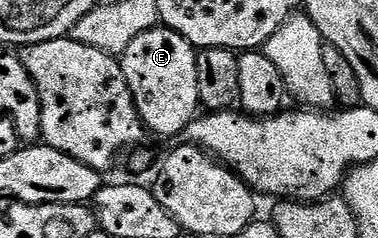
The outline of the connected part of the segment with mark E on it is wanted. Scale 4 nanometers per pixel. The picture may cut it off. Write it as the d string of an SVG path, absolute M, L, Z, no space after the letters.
M160 24L153 29L143 32L143 36L135 36L131 44L120 55L121 71L129 85L135 108L139 112L141 122L150 135L162 134L165 138L184 135L185 129L198 117L201 101L199 100L199 79L195 76L195 64L198 51L190 42L183 40L179 32L168 30Z

